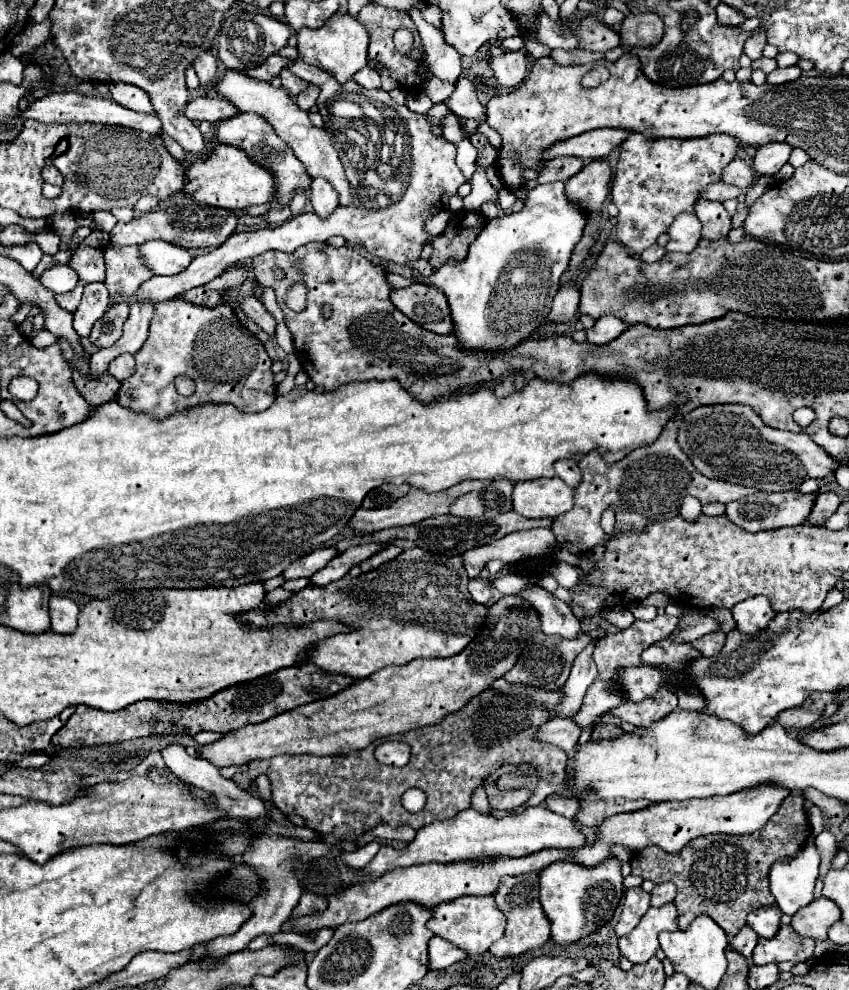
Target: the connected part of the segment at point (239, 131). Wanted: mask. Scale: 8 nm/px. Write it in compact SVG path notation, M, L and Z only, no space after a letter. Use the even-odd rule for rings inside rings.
M240 112L240 114L236 114L236 116L228 118L228 120L222 120L216 126L216 138L218 138L218 142L244 148L252 160L256 160L258 164L262 164L262 166L266 166L268 170L274 172L274 178L276 178L276 198L274 200L280 200L284 204L284 208L268 210L264 220L268 224L282 224L282 222L286 222L290 218L288 202L290 202L290 196L292 196L294 188L298 188L298 186L308 188L310 182L312 182L310 176L304 170L304 164L292 154L288 144L284 140L280 140L280 136L276 136L276 132L274 132L274 128L262 116L256 116L256 112Z

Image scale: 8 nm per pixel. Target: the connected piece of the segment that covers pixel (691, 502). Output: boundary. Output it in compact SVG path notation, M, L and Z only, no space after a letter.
M686 496L684 502L682 502L680 516L682 516L684 520L696 520L700 514L702 514L702 504L700 504L694 496Z

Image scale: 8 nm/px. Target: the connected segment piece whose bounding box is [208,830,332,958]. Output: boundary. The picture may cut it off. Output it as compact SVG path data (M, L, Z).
M262 830L256 836L256 840L252 842L250 850L242 858L244 858L246 864L254 866L256 872L262 876L266 892L262 892L260 896L256 896L256 900L252 900L252 916L242 924L242 928L238 932L208 942L210 956L212 958L224 958L228 954L244 950L248 946L248 942L254 940L260 934L280 932L280 924L290 918L292 910L296 908L296 904L298 904L298 900L302 896L302 886L300 886L298 878L294 876L294 862L296 860L308 862L312 858L320 858L320 856L328 854L330 850L332 850L332 846L328 846L324 842L294 842L294 840L282 838L278 834L268 834L268 832Z

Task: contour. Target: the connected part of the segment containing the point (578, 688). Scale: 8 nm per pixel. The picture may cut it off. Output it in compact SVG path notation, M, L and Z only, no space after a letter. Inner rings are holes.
M594 642L588 644L574 660L572 664L572 672L564 684L564 700L558 706L558 716L574 716L574 712L580 708L580 702L588 690L588 686L592 686L592 680L596 680L598 670L596 664L592 660L592 652L594 652Z

